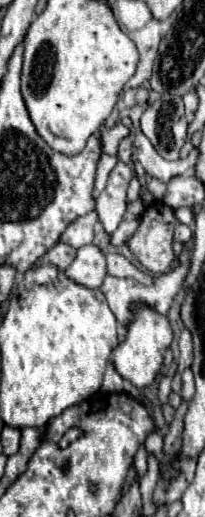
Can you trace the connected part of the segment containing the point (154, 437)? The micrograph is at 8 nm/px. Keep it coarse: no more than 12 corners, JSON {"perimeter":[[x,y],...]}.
{"perimeter":[[158,432],[146,438],[144,446],[162,458],[162,436]]}

